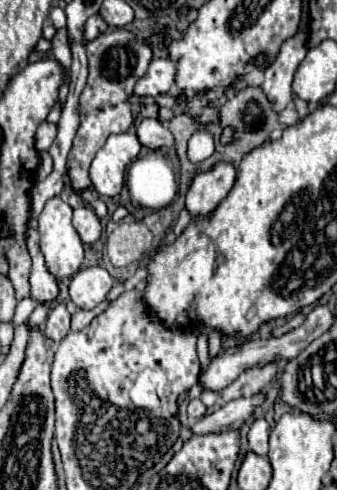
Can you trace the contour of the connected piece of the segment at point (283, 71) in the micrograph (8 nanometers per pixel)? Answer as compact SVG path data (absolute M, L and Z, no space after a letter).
M297 32L293 38L283 42L277 60L265 68L265 82L261 84L261 88L263 88L263 92L275 112L285 110L285 106L293 98L291 84L293 84L293 76L295 76L297 66L301 64L301 60L307 54L305 42L307 42L307 34Z

